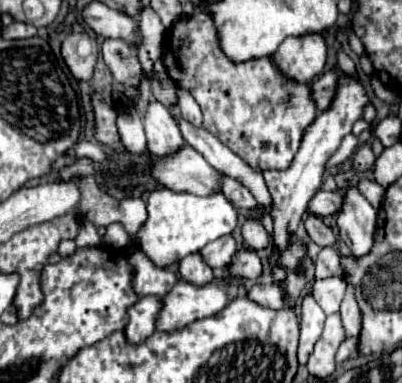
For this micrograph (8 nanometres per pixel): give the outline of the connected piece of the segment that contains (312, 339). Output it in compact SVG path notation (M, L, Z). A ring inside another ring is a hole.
M307 296L301 308L301 336L297 350L298 362L301 364L307 364L307 358L313 352L313 346L323 332L323 322L325 322L325 312L313 300L313 296Z

